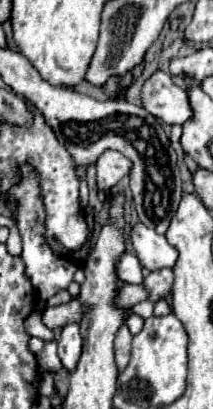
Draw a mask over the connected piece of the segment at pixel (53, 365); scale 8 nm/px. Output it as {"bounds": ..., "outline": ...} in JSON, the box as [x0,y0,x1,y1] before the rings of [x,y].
{"bounds":[38,341,62,373],"outline":[[[56,341],[44,345],[44,349],[38,353],[38,365],[50,373],[58,373],[62,369],[62,363],[60,363],[58,353],[56,353]]]}

